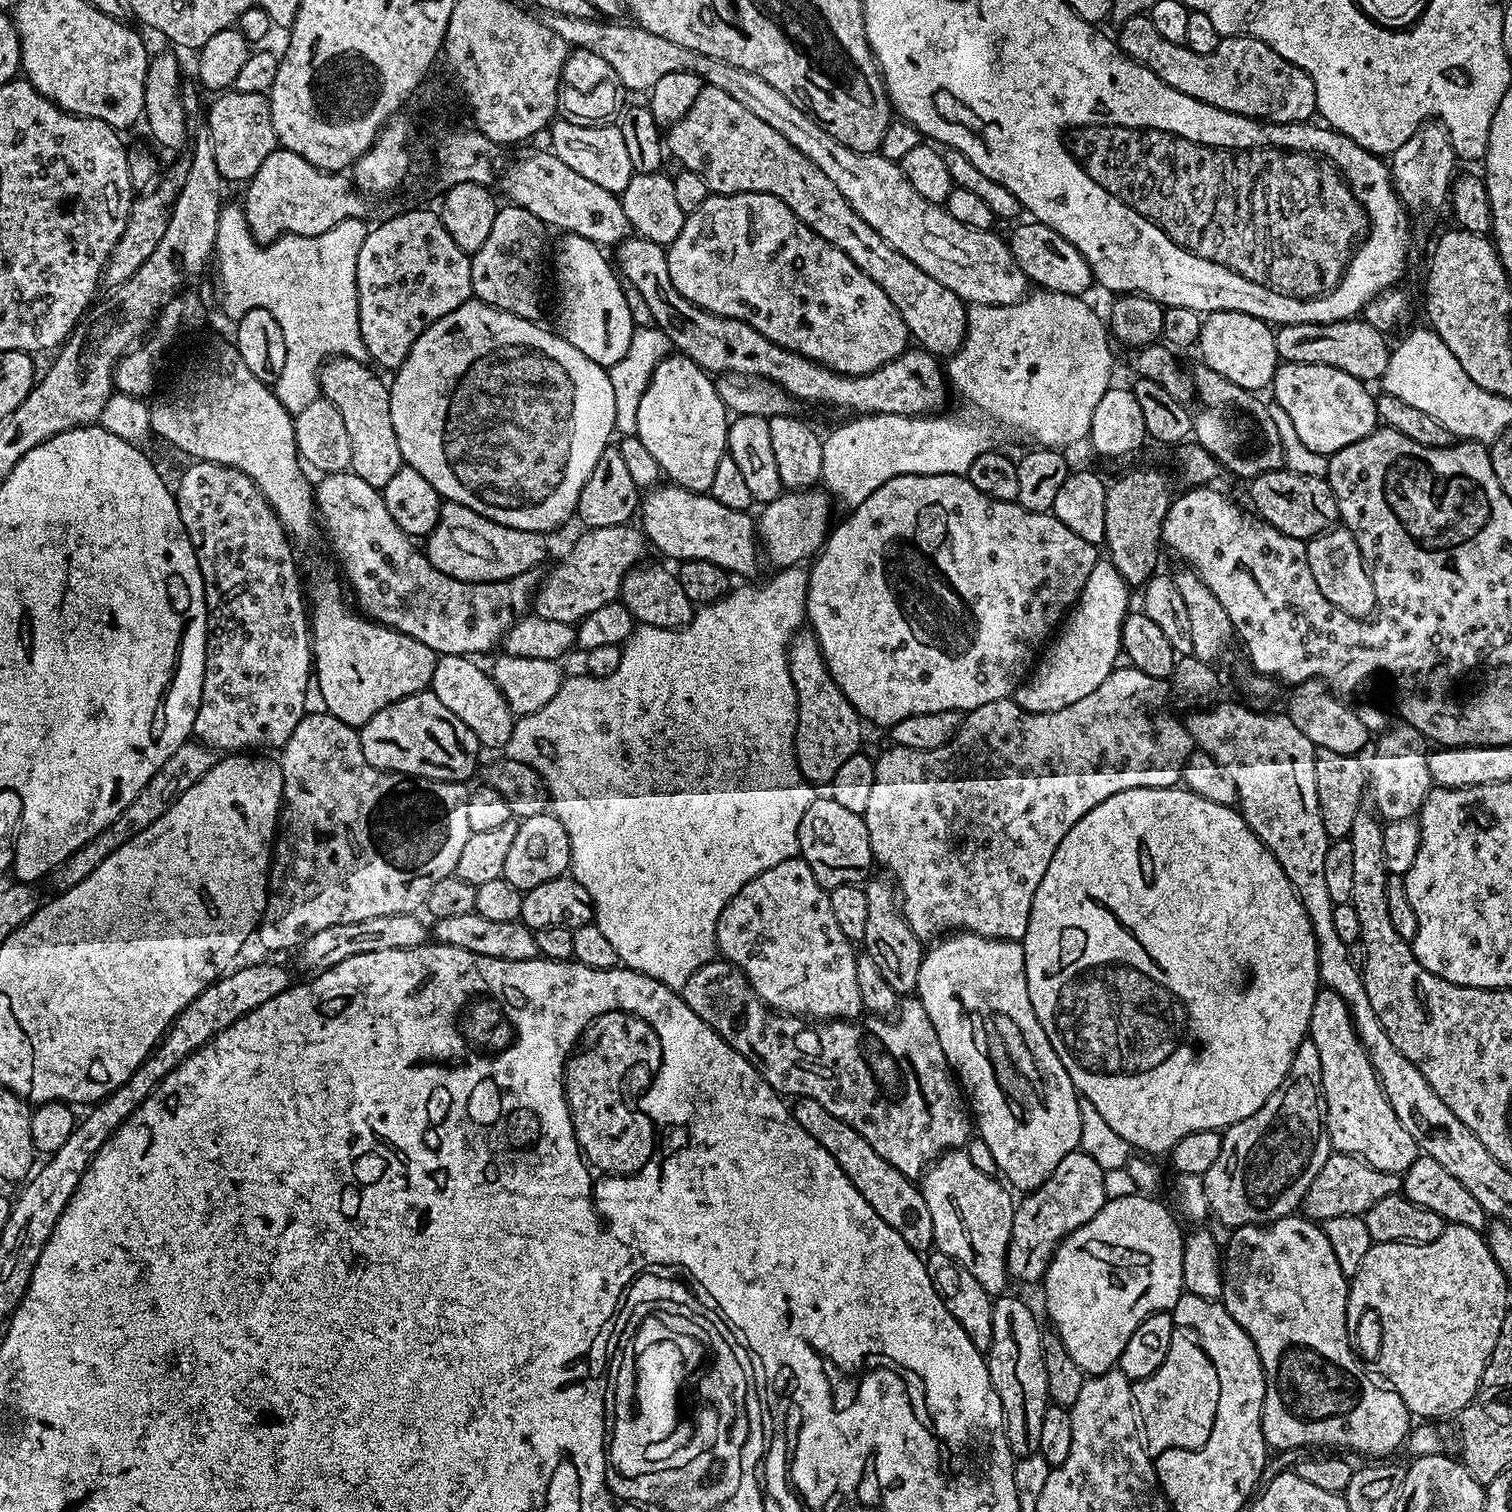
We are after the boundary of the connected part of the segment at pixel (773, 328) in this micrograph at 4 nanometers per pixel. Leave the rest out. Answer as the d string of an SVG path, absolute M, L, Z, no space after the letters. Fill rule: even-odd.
M739 192L733 196L710 194L698 210L684 217L682 234L667 245L670 282L691 304L726 318L754 326L758 334L770 338L808 360L824 364L844 376L870 374L886 362L898 358L909 347L910 337L902 314L878 286L842 250L830 246L826 238L814 234L774 194Z

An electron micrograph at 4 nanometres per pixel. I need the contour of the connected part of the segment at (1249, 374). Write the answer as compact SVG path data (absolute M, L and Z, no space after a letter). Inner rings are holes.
M1234 310L1207 313L1200 331L1198 351L1199 359L1206 367L1234 382L1234 386L1242 386L1247 392L1259 393L1260 388L1267 389L1276 373L1276 333L1267 320L1259 320L1250 314Z

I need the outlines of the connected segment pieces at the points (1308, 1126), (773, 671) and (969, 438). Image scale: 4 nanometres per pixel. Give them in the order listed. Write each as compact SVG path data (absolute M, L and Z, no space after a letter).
M1306 1038L1298 1050L1294 1050L1290 1070L1278 1090L1274 1090L1263 1106L1250 1114L1250 1118L1242 1118L1223 1129L1222 1150L1218 1150L1214 1166L1210 1166L1210 1170L1206 1170L1202 1177L1208 1211L1233 1230L1251 1224L1273 1224L1284 1216L1291 1216L1303 1205L1310 1182L1318 1178L1318 1170L1326 1166L1326 1158L1333 1151L1324 1122L1322 1058L1318 1058L1318 1046Z
M804 566L781 568L775 573L776 577L773 578L772 584L748 582L745 583L748 584L745 588L733 587L721 600L697 607L692 621L684 628L659 628L645 624L633 627L632 635L622 645L622 662L618 666L618 670L614 670L614 674L609 676L581 674L581 676L572 676L569 680L567 677L561 683L558 694L554 698L550 698L550 702L546 702L546 706L542 706L542 710L529 716L519 717L515 721L512 737L506 747L507 755L511 759L534 766L534 770L538 770L540 777L546 782L550 811L552 815L558 818L558 822L562 822L562 826L570 838L570 875L573 880L582 882L582 886L586 886L592 899L594 923L598 926L598 930L602 930L602 934L606 934L606 939L614 946L614 950L618 950L620 964L623 967L632 968L636 972L641 972L643 976L654 978L673 990L683 990L686 982L690 982L690 974L694 974L694 970L698 970L702 965L709 964L717 955L716 927L718 926L718 918L730 902L730 898L734 898L734 894L738 894L738 890L742 890L742 886L746 886L746 882L758 878L758 874L762 874L762 870L770 870L770 866L778 866L778 862L797 859L800 851L798 826L802 822L802 814L806 814L806 810L810 810L810 806L818 799L817 789L805 780L800 772L800 767L796 764L796 687L790 678L790 670L788 669L789 643L798 626L803 625L806 620L804 603L808 593L808 574L809 569Z
M1032 290L1025 295L1024 299L1014 302L1013 304L968 304L968 325L964 341L960 351L954 356L947 357L946 375L950 381L951 387L960 391L960 396L968 404L973 404L992 425L988 424L968 424L964 416L948 416L949 414L933 414L930 416L866 416L857 415L849 424L840 424L833 430L829 436L823 437L824 445L822 446L822 474L820 479L823 487L829 493L836 492L860 492L864 496L874 494L878 486L882 486L890 478L895 476L905 476L914 474L915 476L929 476L930 474L950 474L951 476L962 476L968 473L970 466L974 466L974 458L978 454L993 451L994 444L992 439L999 434L1000 428L1008 436L1025 436L1031 443L1036 446L1043 446L1053 450L1067 449L1067 444L1076 444L1079 440L1082 442L1088 440L1088 431L1090 422L1094 414L1094 406L1098 406L1098 401L1102 399L1102 394L1107 392L1112 380L1112 348L1110 343L1110 333L1106 327L1105 321L1087 304L1087 299L1062 294L1061 292L1049 292L1047 290Z

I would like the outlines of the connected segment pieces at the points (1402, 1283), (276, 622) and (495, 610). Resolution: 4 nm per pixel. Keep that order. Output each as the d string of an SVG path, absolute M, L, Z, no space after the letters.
M1448 1224L1444 1232L1434 1242L1429 1244L1373 1244L1366 1254L1362 1266L1358 1266L1358 1274L1350 1278L1348 1285L1348 1305L1346 1306L1346 1326L1349 1331L1356 1332L1364 1322L1364 1315L1373 1312L1380 1323L1380 1353L1376 1356L1376 1368L1385 1376L1391 1388L1406 1402L1409 1413L1416 1418L1436 1418L1432 1416L1448 1416L1460 1413L1461 1410L1474 1398L1480 1389L1480 1379L1488 1365L1490 1354L1494 1350L1494 1342L1498 1342L1504 1315L1510 1311L1508 1304L1509 1281L1504 1279L1498 1262L1494 1262L1494 1254L1490 1254L1488 1241L1481 1233L1464 1224Z
M197 460L197 461L195 461L195 462L192 462L192 463L189 463L189 465L190 465L190 466L189 466L189 468L188 468L188 469L186 469L186 470L185 470L185 472L184 472L184 473L182 473L182 474L181 474L181 476L180 476L180 481L178 481L178 482L177 482L177 484L174 484L174 495L175 495L175 497L176 497L176 505L177 505L177 506L178 506L178 514L179 514L179 515L180 515L180 517L181 517L181 518L182 518L182 526L183 526L183 527L184 527L184 529L185 529L185 530L186 530L186 534L187 534L187 535L188 535L188 537L189 537L189 538L190 538L190 542L191 542L191 543L192 543L192 549L193 549L193 550L194 550L194 554L195 554L195 555L196 555L196 561L197 561L197 562L198 562L198 570L199 570L199 571L200 571L200 573L201 573L201 574L202 574L202 582L203 582L203 583L204 583L204 601L205 601L205 602L206 602L206 606L207 606L207 607L208 607L208 649L207 649L207 650L206 650L206 658L205 658L205 659L204 659L204 681L203 681L203 682L202 682L202 698L201 698L201 699L200 699L200 709L199 709L199 710L198 710L198 714L197 714L197 715L196 715L196 717L195 717L195 718L194 718L194 726L193 726L193 727L192 727L192 736L193 736L193 737L195 737L195 739L196 739L196 740L197 740L197 741L199 741L199 743L201 743L201 744L205 744L205 746L206 746L206 747L207 747L207 748L211 748L211 749L213 749L213 750L219 750L219 751L220 751L220 752L221 752L221 753L224 753L224 754L240 754L240 753L243 753L243 752L244 752L244 751L245 751L245 750L264 750L264 749L260 749L260 748L276 748L276 749L275 749L275 750L280 750L280 749L283 749L283 747L284 747L284 744L285 744L285 742L287 742L287 740L288 740L288 739L289 739L289 738L290 738L290 734L294 734L294 730L295 730L295 729L296 729L296 727L297 727L297 726L298 726L298 722L299 722L299 721L300 721L300 719L301 719L301 718L303 718L303 717L304 717L304 715L306 715L306 713L305 713L305 710L304 710L304 703L305 703L305 702L306 702L306 686L307 686L307 685L308 685L308 682L309 682L309 679L310 679L310 677L311 677L311 676L312 676L312 675L313 675L313 672L314 672L314 661L313 661L313 659L312 659L312 638L311 638L311 635L310 635L310 616L309 616L309 613L308 613L308 612L307 612L307 611L306 611L306 592L305 592L305 589L304 589L304 588L302 588L302 589L300 589L300 574L301 574L301 578L302 578L302 572L301 572L301 569L300 569L300 572L299 572L299 570L298 570L298 569L296 569L296 556L295 556L295 554L294 554L294 553L292 553L292 548L293 548L293 549L294 549L294 544L293 544L293 541L292 541L292 540L291 540L291 539L290 539L290 536L289 536L289 533L288 533L288 532L287 532L287 531L286 531L286 530L285 530L285 528L284 528L284 527L283 527L283 526L282 526L282 522L281 522L281 521L280 521L280 517L279 517L279 515L278 515L278 512L277 512L277 509L275 509L275 508L272 508L272 507L270 507L270 505L268 505L268 499L267 499L267 498L266 498L266 497L265 497L265 496L263 496L263 495L262 495L262 494L261 494L261 493L260 493L260 491L259 491L259 490L258 490L258 486L257 486L257 485L256 485L256 483L254 483L254 481L252 481L252 479L251 479L251 478L249 478L249 477L248 477L248 476L247 476L247 475L246 475L246 474L242 474L242 470L234 470L234 469L233 469L233 468L231 468L231 467L230 467L230 466L222 466L222 465L221 465L221 464L215 464L215 463L214 463L214 462L210 462L210 461L209 461L209 460Z
M350 470L330 472L321 475L319 479L320 484L318 480L314 488L314 499L319 527L324 527L323 539L324 536L328 539L328 544L336 555L335 563L347 587L356 591L355 603L359 611L369 620L386 625L393 633L414 638L418 644L430 646L434 654L472 658L476 656L475 652L488 652L495 644L497 647L510 626L514 626L514 622L529 611L536 586L542 579L539 571L523 572L509 580L495 580L485 584L450 578L442 574L442 570L435 568L427 555L412 545L415 544L413 537L407 536L398 522L390 518L390 510L386 510L381 489L362 482L362 478L358 478Z

